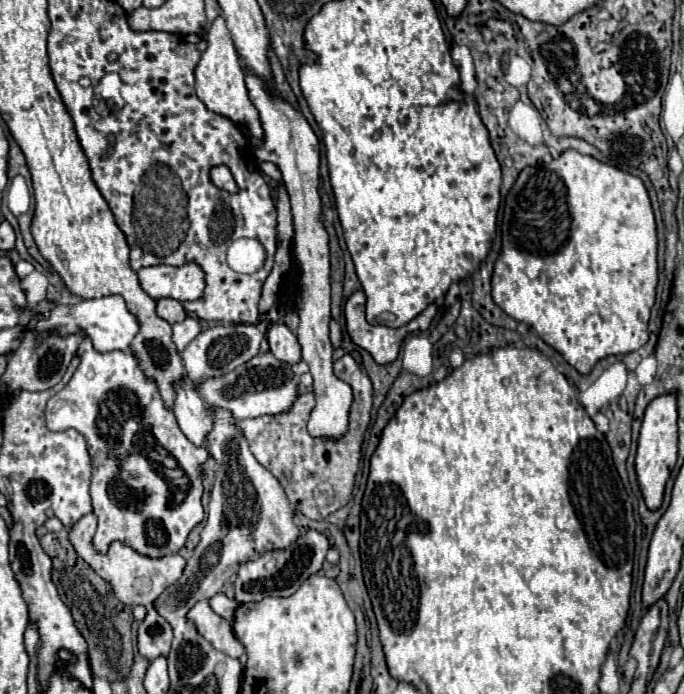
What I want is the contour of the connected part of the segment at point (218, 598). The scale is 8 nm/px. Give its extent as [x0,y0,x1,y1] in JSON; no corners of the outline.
[209,593,237,621]

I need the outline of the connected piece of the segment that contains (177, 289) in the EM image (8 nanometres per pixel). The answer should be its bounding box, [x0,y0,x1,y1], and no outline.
[137,263,205,301]

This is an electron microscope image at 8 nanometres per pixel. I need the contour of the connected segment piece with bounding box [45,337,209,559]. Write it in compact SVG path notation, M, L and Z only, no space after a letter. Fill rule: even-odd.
M85 337L77 349L77 355L81 359L77 371L71 381L47 401L45 419L51 431L77 429L87 439L89 453L93 457L93 513L99 519L97 533L93 535L93 549L97 553L107 553L113 541L121 541L151 559L173 555L185 545L193 527L203 521L203 465L209 451L203 445L193 445L183 435L175 413L165 407L159 395L157 383L143 373L139 361L131 353L99 353L93 349L91 339Z

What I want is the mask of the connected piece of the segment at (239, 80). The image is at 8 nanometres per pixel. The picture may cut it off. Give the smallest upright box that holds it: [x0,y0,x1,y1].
[195,17,263,145]

